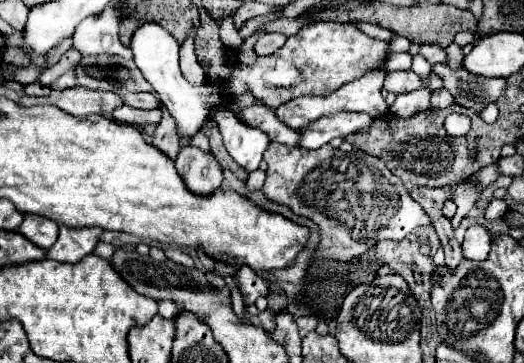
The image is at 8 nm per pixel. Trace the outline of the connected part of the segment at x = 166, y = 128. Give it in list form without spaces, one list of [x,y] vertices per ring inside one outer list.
[[[161,109],[163,111],[163,119],[161,123],[157,125],[155,133],[153,133],[153,145],[163,151],[165,155],[169,155],[171,159],[177,157],[181,145],[179,145],[179,135],[175,133],[175,121],[171,121],[171,113],[167,113],[167,109]]]

